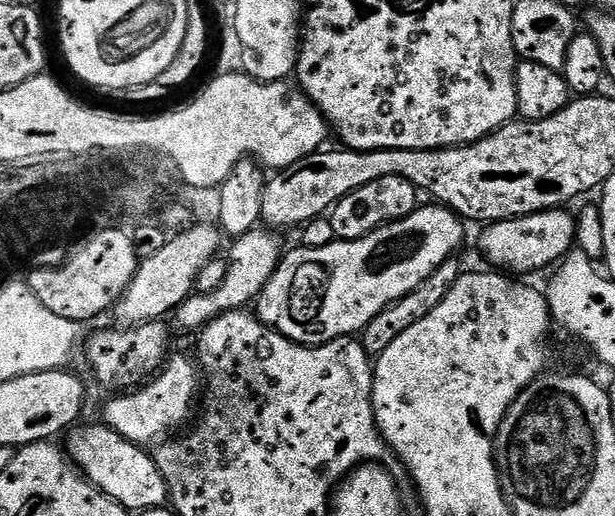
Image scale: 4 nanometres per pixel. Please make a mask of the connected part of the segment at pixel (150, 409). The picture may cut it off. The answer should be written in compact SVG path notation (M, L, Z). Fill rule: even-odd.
M174 357L142 387L115 395L103 409L102 424L117 431L117 435L129 439L134 445L144 447L150 446L150 441L158 442L174 434L178 430L175 428L191 413L191 396L195 393L195 381L197 385L197 369L193 361L191 366L189 358Z

